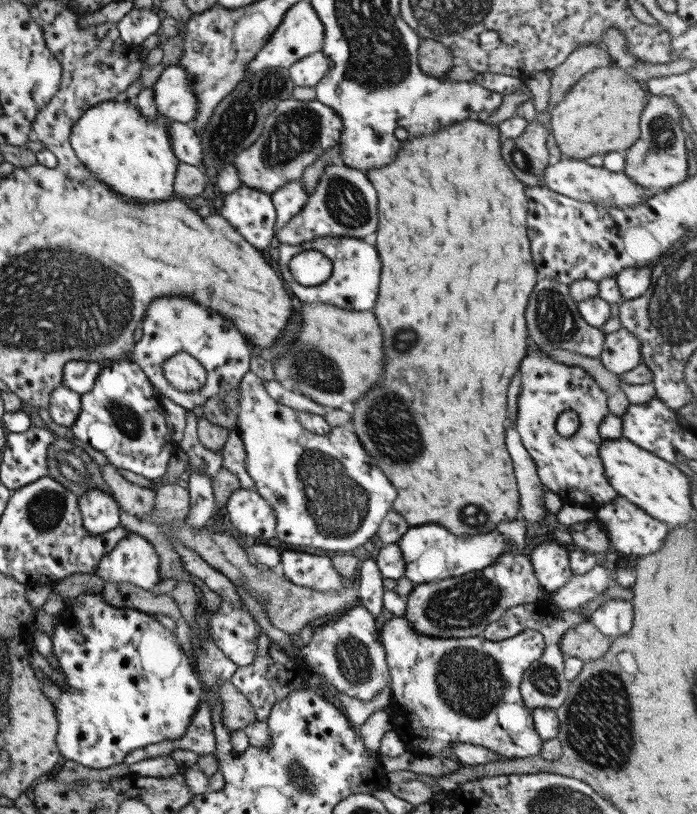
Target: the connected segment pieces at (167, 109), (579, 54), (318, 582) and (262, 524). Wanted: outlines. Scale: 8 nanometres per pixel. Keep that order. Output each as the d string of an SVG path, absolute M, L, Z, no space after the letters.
M175 64L166 66L153 84L155 110L169 121L193 120L197 105L191 79L186 70Z
M593 43L582 44L573 52L567 55L567 58L548 72L550 77L548 110L559 102L565 92L583 76L586 72L597 67L608 66L610 54L599 45Z
M305 551L280 552L280 564L277 569L291 584L318 590L334 592L347 585L334 568L329 557L307 554Z
M239 487L234 490L225 503L225 510L233 528L248 541L275 537L275 515L265 499L253 489Z

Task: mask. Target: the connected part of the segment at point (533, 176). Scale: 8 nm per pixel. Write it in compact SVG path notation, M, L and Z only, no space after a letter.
M538 121L527 123L517 138L500 137L501 156L511 174L524 185L544 186L544 170L552 160L545 149L547 130Z

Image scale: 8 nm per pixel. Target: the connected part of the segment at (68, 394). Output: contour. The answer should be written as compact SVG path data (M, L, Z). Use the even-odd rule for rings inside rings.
M60 384L49 393L46 410L55 424L70 427L80 411L80 394Z

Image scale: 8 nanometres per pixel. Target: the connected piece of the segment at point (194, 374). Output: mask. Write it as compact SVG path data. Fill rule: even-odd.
M177 352L161 366L163 377L181 392L199 390L206 382L205 370L201 364L186 352Z

